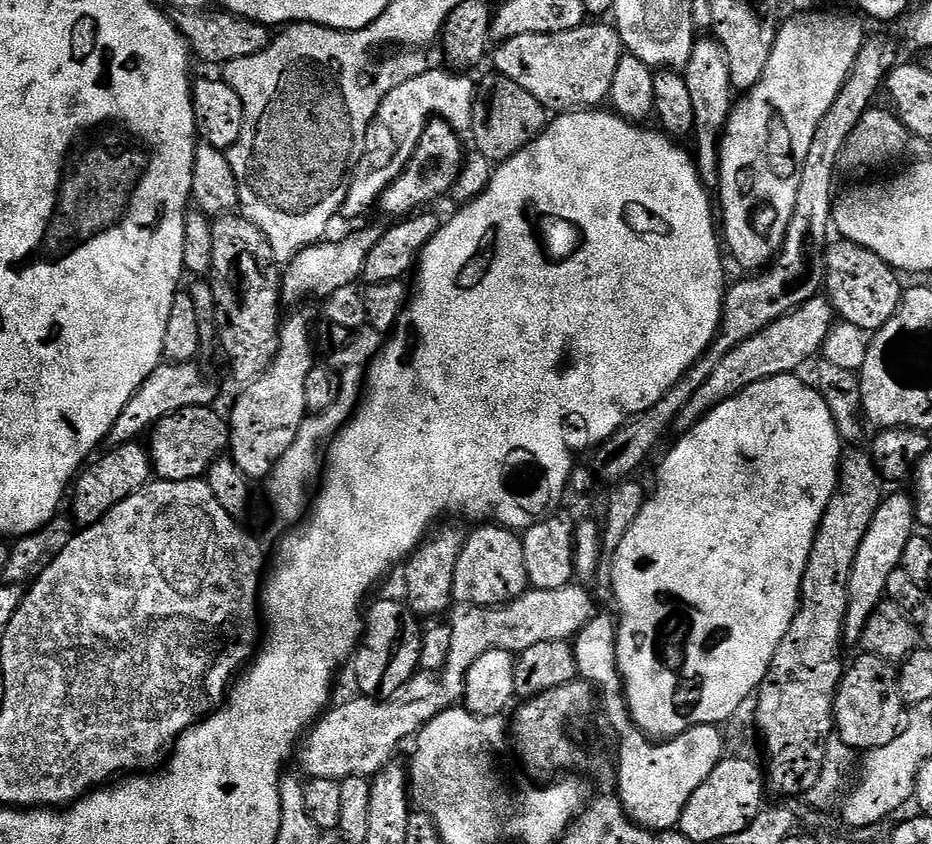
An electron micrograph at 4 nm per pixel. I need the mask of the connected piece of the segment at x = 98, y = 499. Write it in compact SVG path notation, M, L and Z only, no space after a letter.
M133 442L109 447L107 449L109 452L101 460L93 459L77 475L70 492L70 504L72 500L70 516L77 525L87 526L98 523L109 510L118 506L118 502L130 498L130 494L134 494L149 483L153 475L152 458L149 449L145 445L143 448L142 445L143 443Z

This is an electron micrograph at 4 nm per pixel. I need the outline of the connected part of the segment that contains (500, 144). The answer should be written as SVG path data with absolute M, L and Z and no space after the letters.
M499 74L491 75L479 81L470 136L476 139L475 151L486 154L490 161L503 162L543 134L550 123L550 112L534 94L522 90L518 82Z

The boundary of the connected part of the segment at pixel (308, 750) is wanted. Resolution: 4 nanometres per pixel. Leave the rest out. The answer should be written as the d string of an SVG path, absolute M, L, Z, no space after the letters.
M573 582L558 590L532 588L509 604L498 608L479 608L473 604L456 604L450 612L453 638L449 656L438 674L421 671L412 681L389 700L355 698L345 704L329 707L309 727L298 748L299 771L317 780L345 780L351 776L369 778L383 770L393 759L396 747L404 739L415 737L424 725L447 708L459 705L464 690L464 679L470 666L491 648L519 654L530 650L538 642L571 641L594 615L594 596L583 583Z

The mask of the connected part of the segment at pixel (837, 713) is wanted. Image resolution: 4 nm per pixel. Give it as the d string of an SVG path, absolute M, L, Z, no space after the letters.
M860 654L856 661L847 665L844 677L836 691L832 707L834 732L846 746L865 754L876 747L887 746L902 734L908 725L909 705L900 697L898 672L889 661Z

